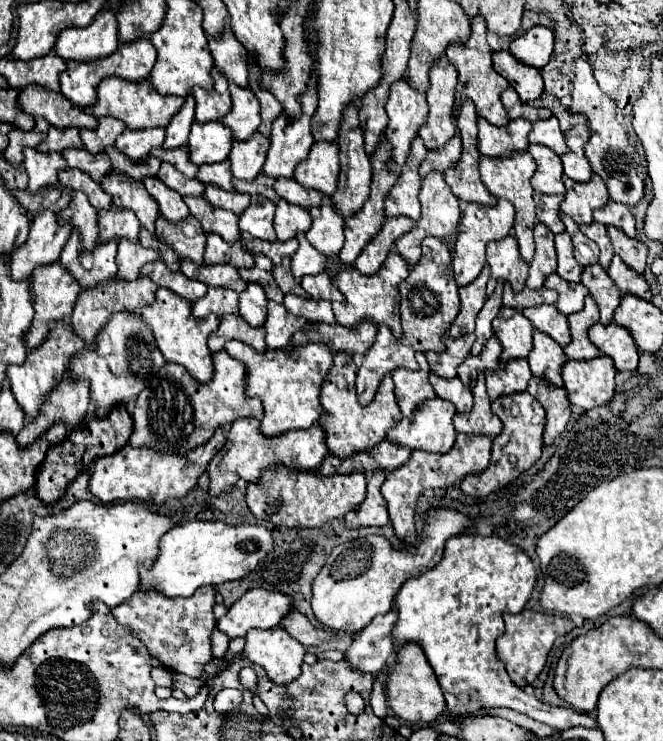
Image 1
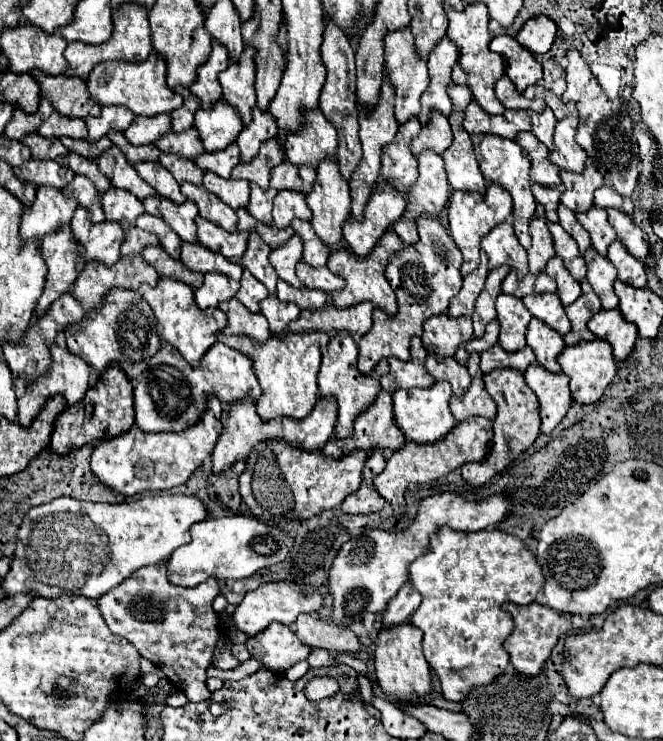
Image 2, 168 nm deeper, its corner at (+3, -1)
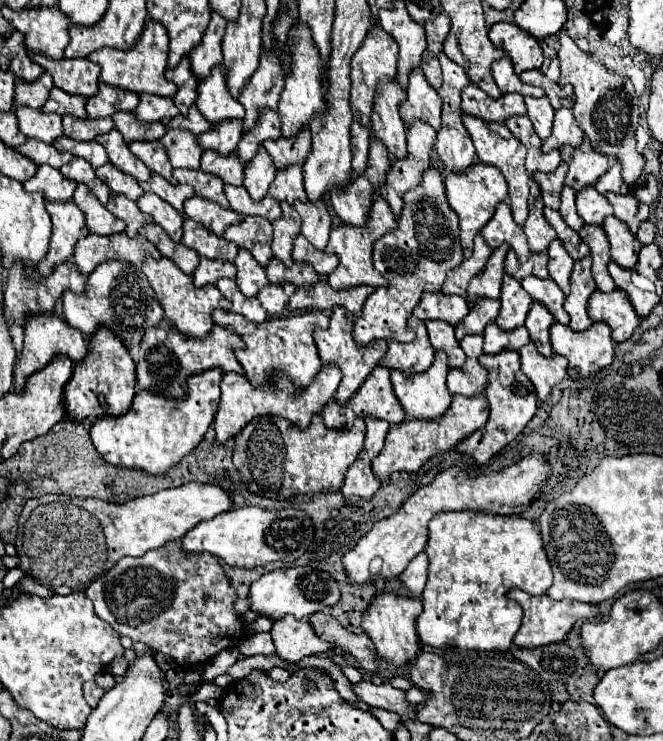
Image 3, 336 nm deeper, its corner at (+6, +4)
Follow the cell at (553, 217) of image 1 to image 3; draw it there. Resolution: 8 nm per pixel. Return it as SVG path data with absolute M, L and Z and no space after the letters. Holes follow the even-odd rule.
M560 163L554 173L534 173L534 179L540 183L544 205L550 209L560 207L560 191L564 187L564 177L568 173L568 163Z

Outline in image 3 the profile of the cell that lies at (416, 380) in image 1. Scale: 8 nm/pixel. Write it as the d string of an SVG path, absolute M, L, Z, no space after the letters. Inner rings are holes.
M410 315L408 325L412 331L416 331L416 339L410 343L388 341L388 351L380 359L380 365L390 371L398 369L408 373L422 373L434 361L434 349L430 345L426 327L422 321L418 321L418 317Z

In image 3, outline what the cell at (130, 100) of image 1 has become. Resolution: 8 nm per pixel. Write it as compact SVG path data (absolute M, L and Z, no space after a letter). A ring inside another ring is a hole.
M152 19L146 21L144 31L138 37L134 49L128 49L126 53L118 53L118 49L98 49L98 53L90 53L90 61L102 67L100 81L108 85L136 91L138 95L154 93L162 97L172 97L176 93L176 85L166 81L164 77L164 69L168 63L168 33L158 21L152 21Z

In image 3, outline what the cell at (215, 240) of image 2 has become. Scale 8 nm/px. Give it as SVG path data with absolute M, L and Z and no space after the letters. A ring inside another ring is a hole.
M192 195L190 199L184 201L184 213L194 219L200 221L204 227L208 227L212 233L216 235L224 235L224 229L232 223L242 221L244 217L238 217L238 213L234 213L232 209L224 209L218 203L206 199L206 197L198 197Z

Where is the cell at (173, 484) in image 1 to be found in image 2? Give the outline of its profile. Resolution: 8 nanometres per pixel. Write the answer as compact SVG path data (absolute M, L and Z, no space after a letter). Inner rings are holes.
M209 398L205 418L201 418L193 430L185 430L185 434L145 434L133 426L117 438L97 442L91 456L91 470L105 488L121 496L133 496L149 490L169 490L191 478L201 462L213 452L221 430L221 402L217 402L217 398Z

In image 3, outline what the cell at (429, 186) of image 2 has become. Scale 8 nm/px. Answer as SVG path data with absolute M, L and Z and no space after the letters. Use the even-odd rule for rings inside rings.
M416 119L410 123L410 129L406 129L406 135L408 155L404 159L396 159L386 173L384 191L394 215L400 215L402 211L402 195L418 185L422 171L430 167L430 149L434 147L436 131L428 123Z

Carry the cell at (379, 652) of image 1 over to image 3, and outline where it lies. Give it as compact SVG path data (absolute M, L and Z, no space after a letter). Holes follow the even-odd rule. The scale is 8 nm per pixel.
M418 553L410 563L408 567L402 571L400 579L404 581L404 585L410 589L410 593L414 595L420 595L424 585L426 585L426 579L428 579L428 557L426 553Z

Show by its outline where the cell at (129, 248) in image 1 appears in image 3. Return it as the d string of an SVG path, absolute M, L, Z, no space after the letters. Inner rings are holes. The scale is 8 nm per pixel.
M110 195L110 201L106 203L106 209L126 223L128 237L134 237L144 223L152 223L150 221L152 217L142 213L138 209L138 203L128 199L128 197L124 197L124 195Z

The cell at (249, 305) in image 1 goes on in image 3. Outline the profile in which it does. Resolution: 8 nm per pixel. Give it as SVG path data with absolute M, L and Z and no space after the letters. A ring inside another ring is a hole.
M238 249L234 265L238 267L238 287L246 297L254 297L262 287L266 287L270 281L266 277L266 269L254 261L252 253L246 249Z

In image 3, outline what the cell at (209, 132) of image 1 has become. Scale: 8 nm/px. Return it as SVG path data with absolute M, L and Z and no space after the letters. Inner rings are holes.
M216 65L210 71L210 77L204 77L198 85L196 107L210 123L218 123L224 119L242 119L242 105L230 95L226 85L226 73L222 73L224 65Z

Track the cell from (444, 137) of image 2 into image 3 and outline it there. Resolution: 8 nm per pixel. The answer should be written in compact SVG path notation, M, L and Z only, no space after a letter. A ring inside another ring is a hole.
M416 67L414 71L410 71L406 101L400 103L400 117L404 119L404 123L408 125L414 119L422 119L438 131L440 109L442 109L442 99L438 97L436 89L428 85L422 69Z

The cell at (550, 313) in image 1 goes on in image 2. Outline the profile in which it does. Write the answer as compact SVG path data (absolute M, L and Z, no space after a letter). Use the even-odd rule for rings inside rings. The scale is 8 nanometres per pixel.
M533 294L533 296L525 296L523 304L531 312L531 316L535 316L541 322L545 322L547 326L551 326L561 336L565 336L571 330L569 318L567 318L567 314L565 314L557 294L541 294L541 296Z

